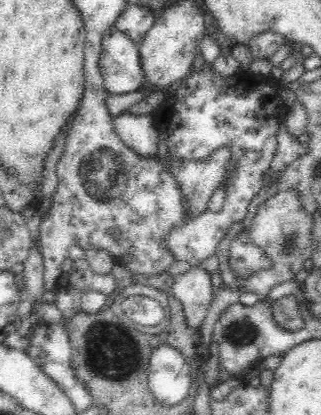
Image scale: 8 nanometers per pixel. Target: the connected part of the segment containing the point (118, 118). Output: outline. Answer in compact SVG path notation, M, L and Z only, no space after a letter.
M124 111L113 117L113 125L120 140L135 153L146 157L156 157L158 150L158 129L153 115L139 115Z

